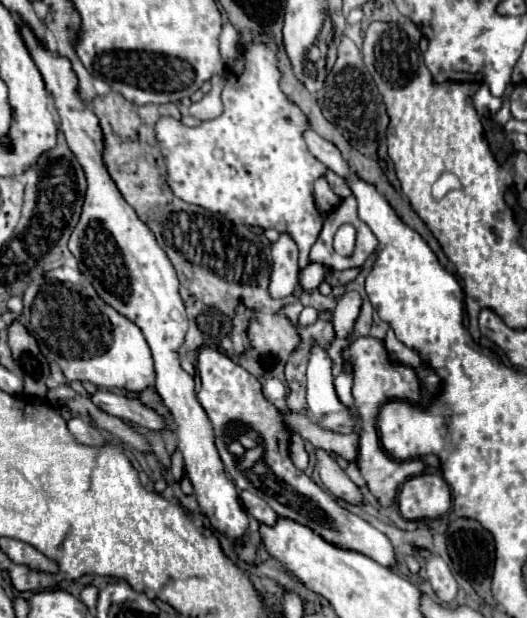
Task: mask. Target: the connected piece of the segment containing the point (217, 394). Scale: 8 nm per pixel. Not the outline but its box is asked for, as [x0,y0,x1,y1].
[196,346,394,566]

